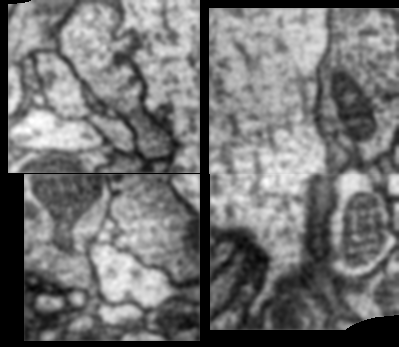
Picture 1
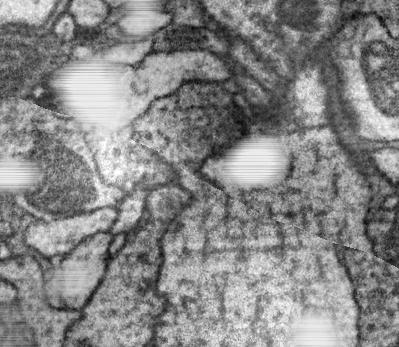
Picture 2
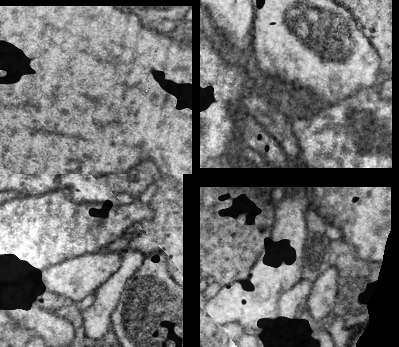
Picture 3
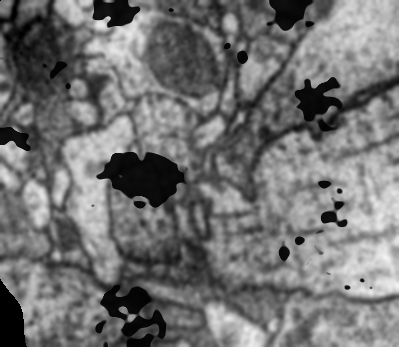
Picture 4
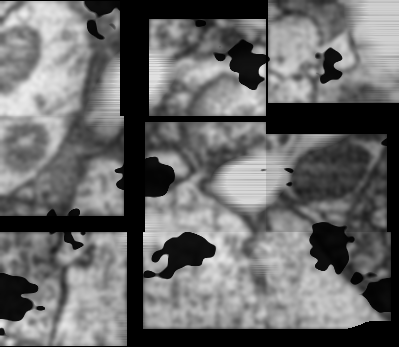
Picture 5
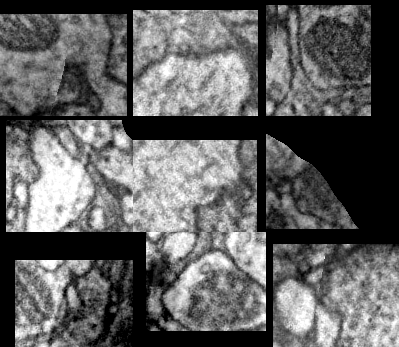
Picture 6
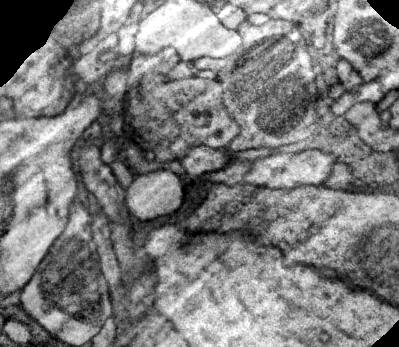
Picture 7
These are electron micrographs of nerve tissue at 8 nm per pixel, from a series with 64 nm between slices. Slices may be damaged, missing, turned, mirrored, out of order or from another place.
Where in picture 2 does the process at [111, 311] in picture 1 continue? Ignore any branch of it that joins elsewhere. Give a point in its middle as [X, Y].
[130, 54]

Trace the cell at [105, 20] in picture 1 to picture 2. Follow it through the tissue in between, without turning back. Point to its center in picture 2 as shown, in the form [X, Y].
[118, 322]

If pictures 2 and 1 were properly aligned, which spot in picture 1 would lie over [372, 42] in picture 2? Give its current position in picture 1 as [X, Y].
[354, 269]

